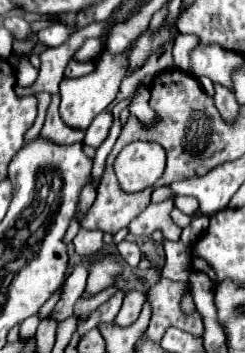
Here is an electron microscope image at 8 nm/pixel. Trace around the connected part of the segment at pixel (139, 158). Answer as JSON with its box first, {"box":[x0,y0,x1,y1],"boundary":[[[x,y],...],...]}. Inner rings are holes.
{"box":[115,143,165,191],"boundary":[[[131,143],[115,161],[115,173],[125,191],[151,187],[165,169],[165,151],[157,143]]]}

